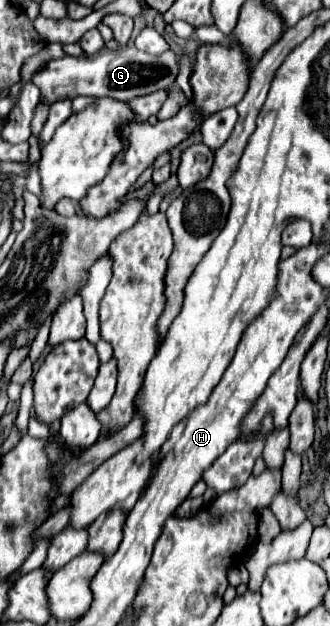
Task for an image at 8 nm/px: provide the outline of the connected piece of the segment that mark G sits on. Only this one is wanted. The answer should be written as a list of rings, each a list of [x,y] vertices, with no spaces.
[[[125,46],[119,50],[107,50],[103,48],[95,56],[85,58],[73,58],[63,56],[59,60],[47,62],[43,68],[39,68],[31,82],[41,90],[41,96],[45,98],[45,106],[51,106],[65,98],[77,98],[77,96],[111,96],[115,100],[129,100],[133,96],[151,94],[157,90],[169,88],[169,84],[175,84],[175,78],[179,74],[179,66],[175,60],[175,54],[169,50],[161,56],[149,56],[135,46]]]

